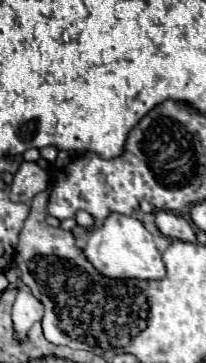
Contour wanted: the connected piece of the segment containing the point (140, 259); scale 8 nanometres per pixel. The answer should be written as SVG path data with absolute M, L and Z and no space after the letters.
M110 214L102 228L94 230L88 238L88 244L84 246L86 258L108 278L140 278L140 280L160 280L166 276L166 268L162 262L162 256L154 244L152 234L148 228L124 214Z

